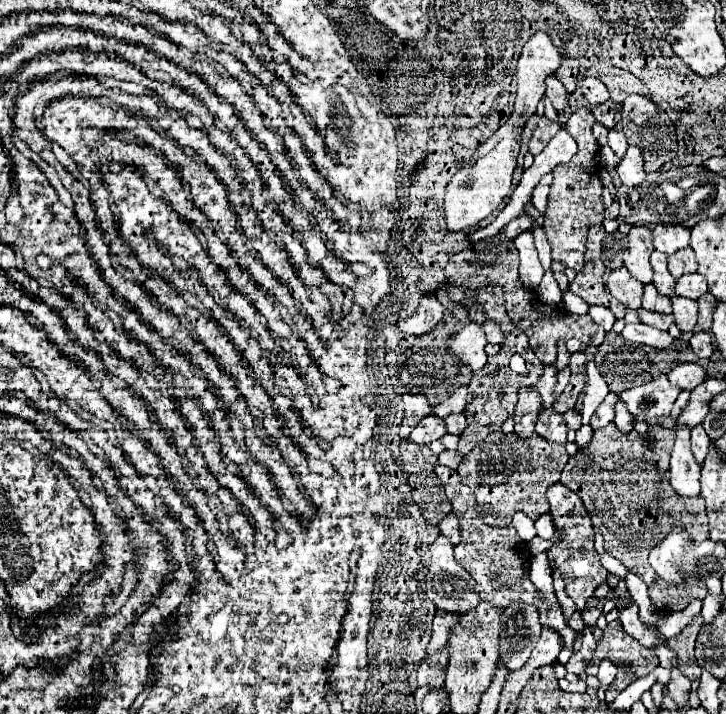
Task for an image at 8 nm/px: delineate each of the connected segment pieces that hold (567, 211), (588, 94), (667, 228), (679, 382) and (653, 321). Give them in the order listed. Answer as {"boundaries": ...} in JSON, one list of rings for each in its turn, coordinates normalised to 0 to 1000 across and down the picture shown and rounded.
{"boundaries":[[[[796,150],[780,172],[780,183],[793,195],[796,214],[777,231],[769,231],[760,245],[760,262],[755,276],[755,293],[749,298],[749,324],[755,340],[760,346],[760,360],[774,366],[780,374],[799,380],[804,374],[804,352],[807,352],[807,326],[815,315],[832,310],[832,287],[829,287],[829,256],[821,234],[821,209],[824,197],[815,189],[818,161],[807,150]]],[[[818,108],[804,111],[804,116],[802,116],[802,130],[804,130],[804,136],[807,136],[815,147],[826,147],[826,144],[832,144],[832,141],[840,139],[840,130],[837,130],[835,119],[832,119],[826,111],[818,111]]],[[[904,315],[898,321],[901,329],[901,346],[904,352],[912,352],[917,357],[931,354],[934,349],[942,349],[950,338],[950,321],[939,315]]],[[[939,508],[939,511],[931,511],[923,522],[920,522],[920,531],[926,539],[931,542],[939,542],[945,548],[953,548],[956,542],[961,542],[970,531],[972,531],[972,522],[964,511],[959,508]]],[[[882,433],[879,436],[884,452],[895,455],[895,458],[904,458],[909,464],[920,464],[923,455],[928,452],[928,444],[926,441],[912,441],[912,438],[898,438],[898,436],[890,436],[890,433]]]]}

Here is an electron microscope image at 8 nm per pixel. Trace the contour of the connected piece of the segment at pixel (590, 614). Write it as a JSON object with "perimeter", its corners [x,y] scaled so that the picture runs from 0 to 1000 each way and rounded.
{"perimeter":[[[824,839],[826,842],[826,845],[824,845],[822,849],[820,850],[806,850],[802,854],[802,864],[804,867],[804,871],[810,875],[810,877],[815,877],[820,875],[822,867],[825,866],[825,863],[829,860],[829,850],[831,850],[831,845],[832,845],[832,839]]]}

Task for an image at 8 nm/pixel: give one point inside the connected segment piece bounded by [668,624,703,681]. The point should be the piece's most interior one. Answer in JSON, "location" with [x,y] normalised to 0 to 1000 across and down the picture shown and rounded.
{"location":[942,901]}

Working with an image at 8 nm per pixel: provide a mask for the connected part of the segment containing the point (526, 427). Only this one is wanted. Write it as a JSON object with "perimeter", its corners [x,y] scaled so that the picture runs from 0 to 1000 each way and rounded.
{"perimeter":[[[719,542],[713,548],[713,564],[708,573],[708,604],[716,612],[730,612],[736,606],[738,584],[747,573],[747,556],[738,542]]]}

